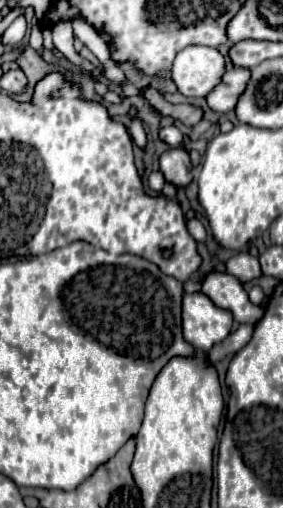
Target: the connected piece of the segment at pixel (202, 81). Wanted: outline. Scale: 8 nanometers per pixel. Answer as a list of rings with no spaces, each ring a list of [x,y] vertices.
[[[202,45],[184,47],[172,63],[172,81],[186,97],[204,97],[224,73],[224,57]]]

